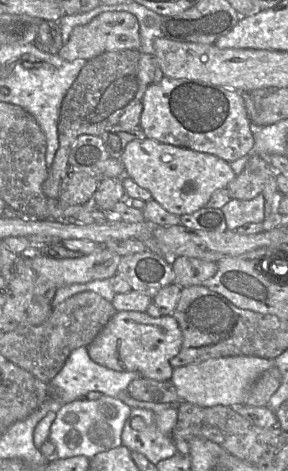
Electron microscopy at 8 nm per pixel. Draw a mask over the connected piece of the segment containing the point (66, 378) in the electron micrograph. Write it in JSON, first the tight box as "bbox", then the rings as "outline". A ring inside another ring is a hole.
{"bbox":[49,346,142,405],"outline":[[[86,346],[74,349],[68,356],[62,369],[49,382],[55,400],[60,405],[67,404],[86,396],[91,391],[101,392],[104,396],[116,397],[120,393],[127,392],[128,385],[134,379],[142,378],[137,372],[120,372],[108,369],[92,361],[88,355]]]}

